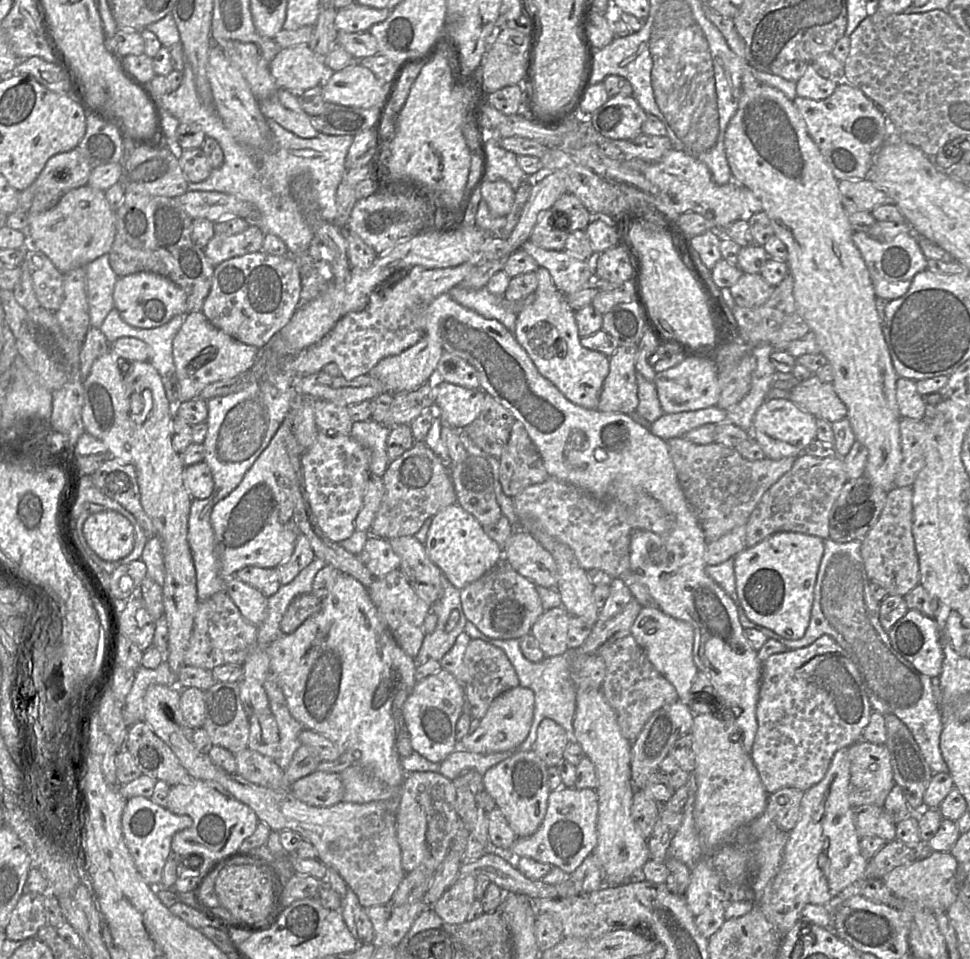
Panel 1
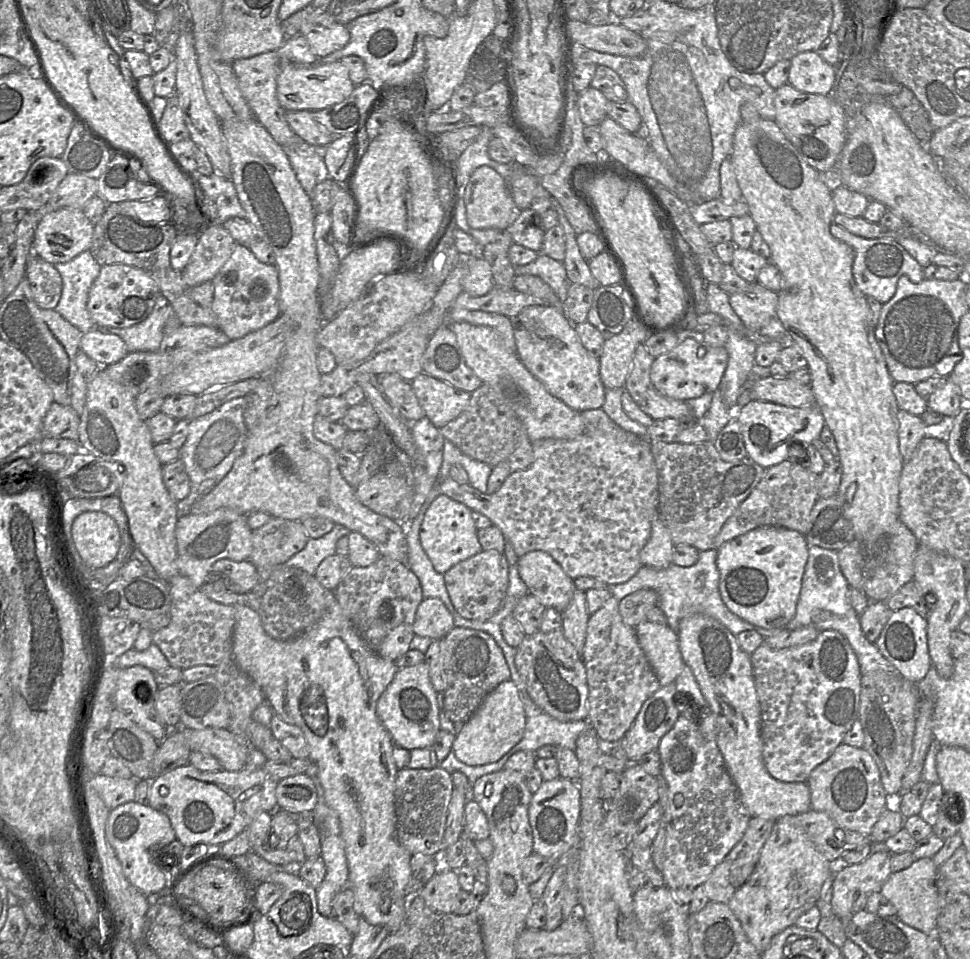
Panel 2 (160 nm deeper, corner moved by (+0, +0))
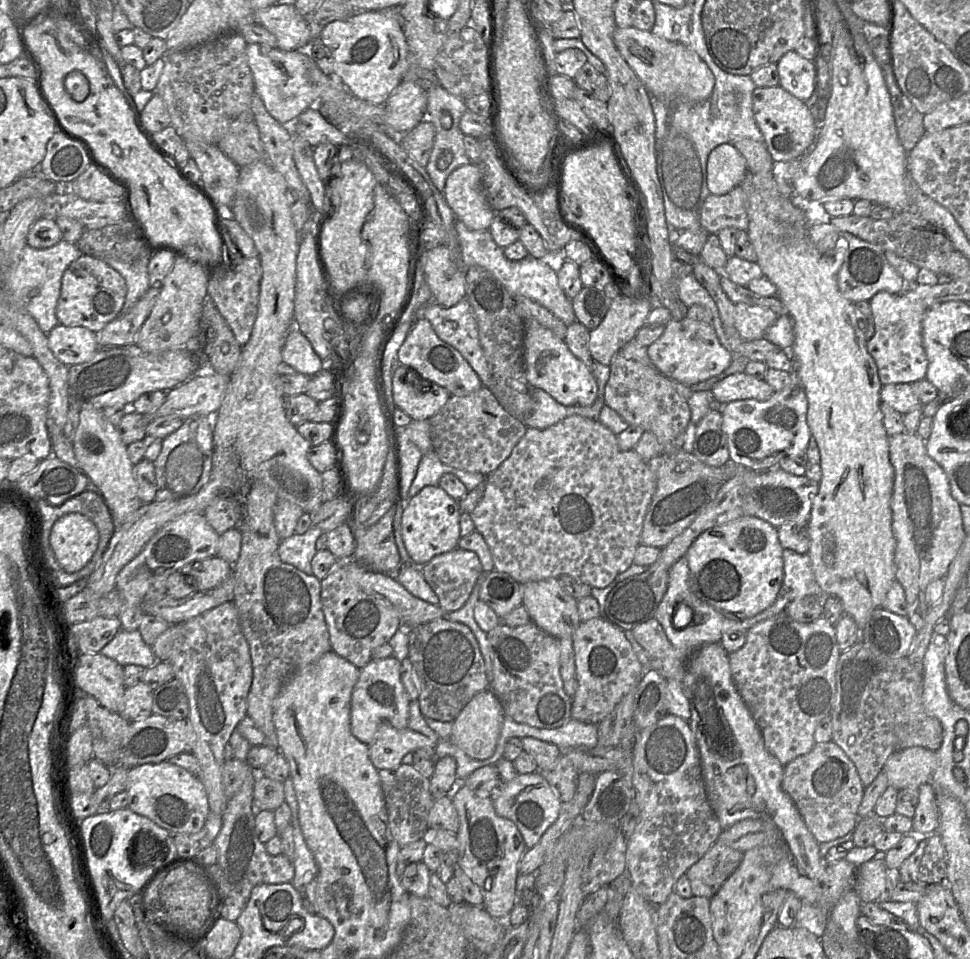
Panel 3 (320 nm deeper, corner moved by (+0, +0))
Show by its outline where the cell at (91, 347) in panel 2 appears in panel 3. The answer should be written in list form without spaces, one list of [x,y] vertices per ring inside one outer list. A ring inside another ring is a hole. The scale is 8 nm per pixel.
[[[59,323],[46,335],[53,355],[69,367],[90,361],[100,350],[95,334],[84,327],[69,327]]]

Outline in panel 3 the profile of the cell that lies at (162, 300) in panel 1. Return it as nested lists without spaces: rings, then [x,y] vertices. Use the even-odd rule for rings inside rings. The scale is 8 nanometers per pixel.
[[[82,254],[62,276],[56,317],[62,325],[84,327],[96,333],[122,313],[126,294],[126,282],[115,269],[102,259]]]

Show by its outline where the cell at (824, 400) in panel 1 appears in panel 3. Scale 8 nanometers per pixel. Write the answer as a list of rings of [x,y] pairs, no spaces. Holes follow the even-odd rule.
[[[745,372],[727,376],[711,389],[714,400],[722,404],[743,399],[765,401],[774,391],[764,379],[759,380]]]

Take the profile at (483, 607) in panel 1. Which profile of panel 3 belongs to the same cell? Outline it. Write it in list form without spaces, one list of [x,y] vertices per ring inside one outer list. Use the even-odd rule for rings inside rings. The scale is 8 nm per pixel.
[[[460,548],[434,556],[421,571],[445,613],[459,610],[484,574],[476,553]]]

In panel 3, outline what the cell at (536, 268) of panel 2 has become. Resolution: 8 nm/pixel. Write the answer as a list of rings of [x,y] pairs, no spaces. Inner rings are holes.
[[[458,219],[455,220],[455,229],[459,241],[461,266],[467,269],[475,265],[489,270],[513,297],[524,296],[541,304],[566,326],[576,321],[571,300],[560,288],[557,272],[550,264],[530,255],[520,261],[508,260],[503,248],[494,242],[488,230],[471,231]]]

